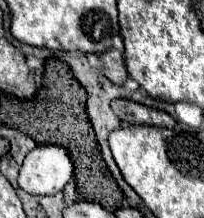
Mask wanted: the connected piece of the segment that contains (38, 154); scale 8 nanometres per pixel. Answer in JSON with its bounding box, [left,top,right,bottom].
[17,146,73,194]

